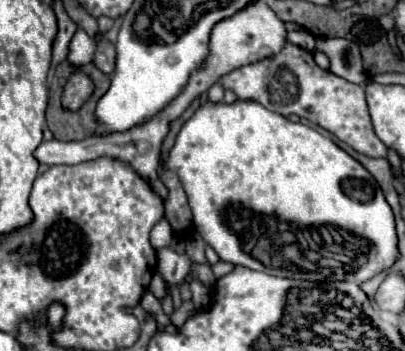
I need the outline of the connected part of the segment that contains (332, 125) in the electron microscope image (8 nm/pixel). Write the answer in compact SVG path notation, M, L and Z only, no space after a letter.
M285 44L279 56L229 72L221 78L221 84L225 90L233 90L237 100L259 102L267 110L277 112L281 116L295 114L299 118L307 118L309 122L329 130L341 142L345 142L361 154L375 158L387 156L387 146L377 138L373 130L363 86L351 84L341 76L335 76L333 72L319 68L313 60L313 54L295 44Z

